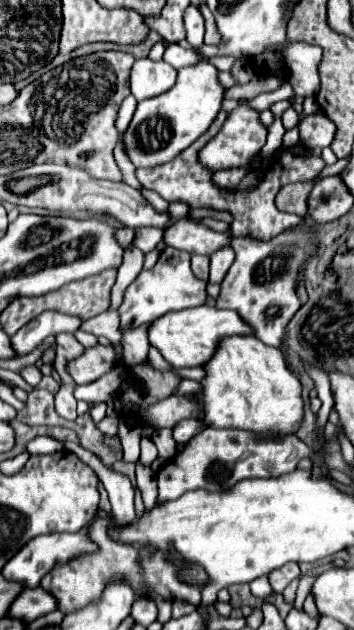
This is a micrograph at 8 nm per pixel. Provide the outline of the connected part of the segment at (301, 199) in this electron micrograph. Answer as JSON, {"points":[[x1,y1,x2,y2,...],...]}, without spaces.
{"points":[[316,180,282,186,276,196,276,208,282,212,292,212,292,214,304,216,306,214,306,196,310,194,310,188,314,184,316,184]]}

